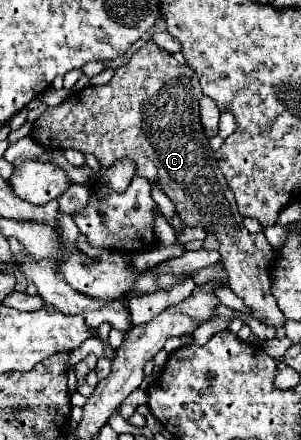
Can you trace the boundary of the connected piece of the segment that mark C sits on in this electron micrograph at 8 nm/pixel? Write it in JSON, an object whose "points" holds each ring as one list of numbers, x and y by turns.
{"points":[[148,41,148,45,144,45,140,51,132,55,130,63,116,69,108,85,88,85,72,93,62,105,46,109,34,121,30,137,44,149,78,149,82,153,92,153,102,167,112,167,116,159,130,157,138,167,136,175,142,175,152,183,160,181,162,191,170,197,186,227,202,227,204,231,214,233,214,237,220,243,220,255,224,255,224,267,228,273,230,289,238,297,242,297,244,303,252,309,252,317,278,329,284,325,284,315,270,293,268,279,268,267,276,261,276,255,272,251,272,245,268,245,264,233,250,235,242,227,242,215,236,209,234,195,226,185,222,171,216,167,216,159,212,159,214,151,208,147,208,137,200,127,200,97,202,89,196,79,196,73,190,67,180,65,170,53,160,51,154,41]]}

